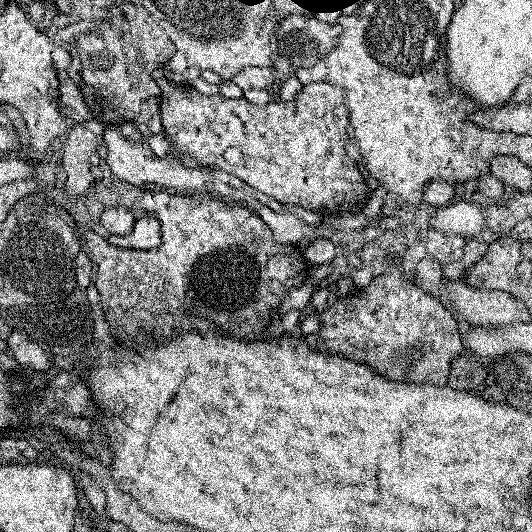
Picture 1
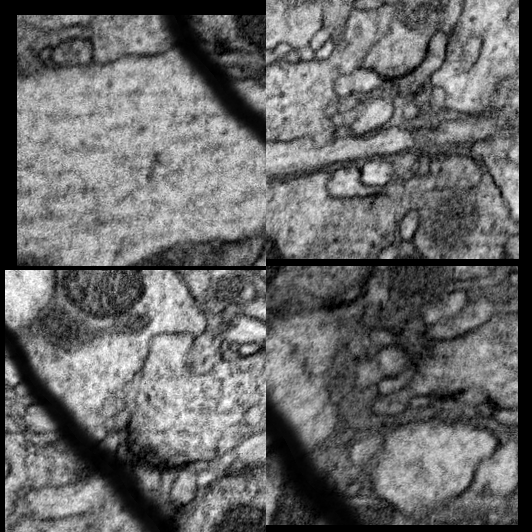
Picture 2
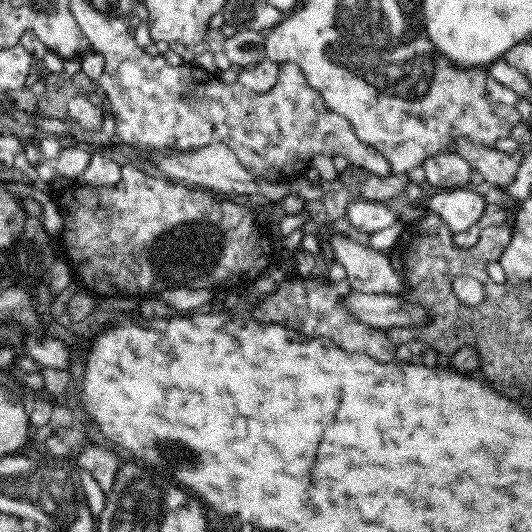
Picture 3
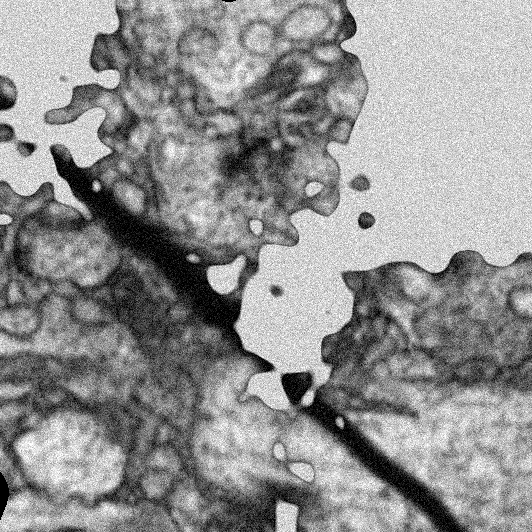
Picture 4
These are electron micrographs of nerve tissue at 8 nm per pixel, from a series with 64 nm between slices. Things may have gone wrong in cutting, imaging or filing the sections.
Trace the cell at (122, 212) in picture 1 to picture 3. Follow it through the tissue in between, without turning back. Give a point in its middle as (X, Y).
(71, 163)

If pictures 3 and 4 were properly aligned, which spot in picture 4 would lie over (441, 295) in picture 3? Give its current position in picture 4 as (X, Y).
(498, 309)

